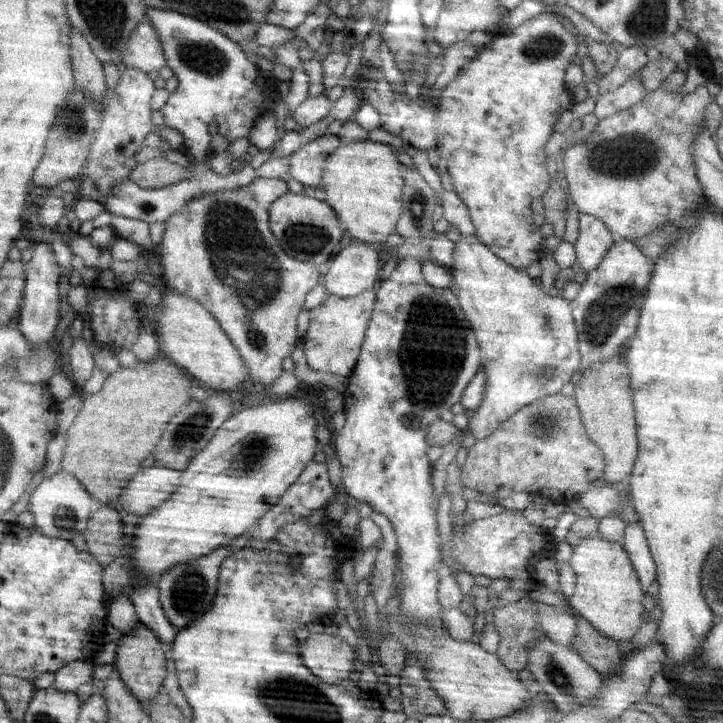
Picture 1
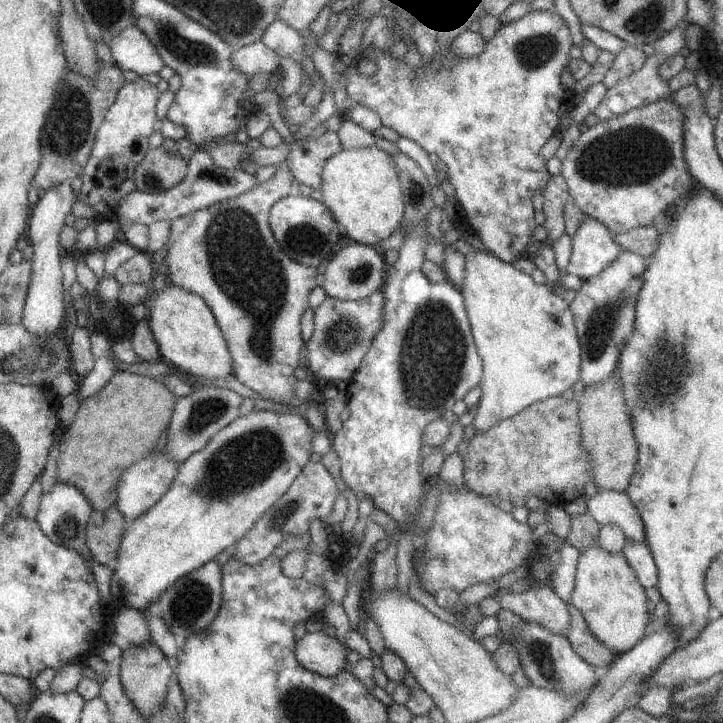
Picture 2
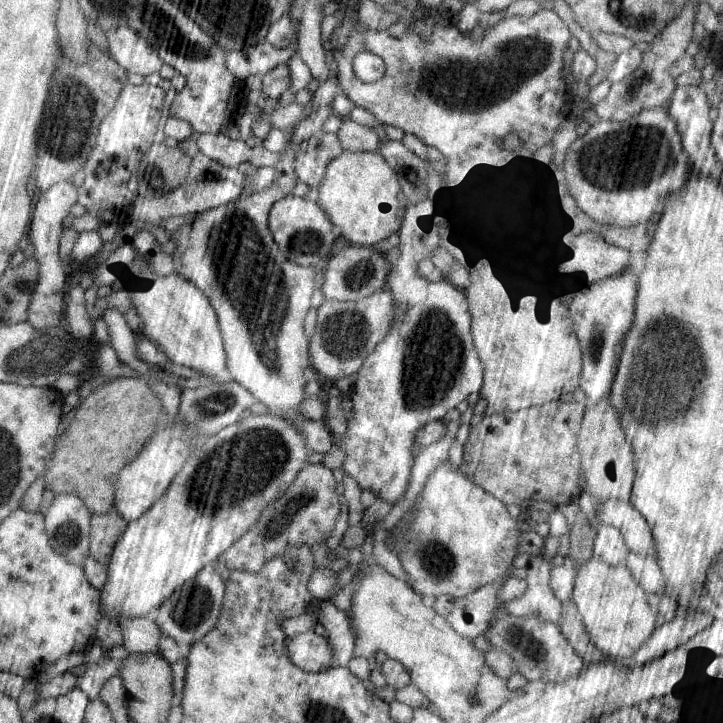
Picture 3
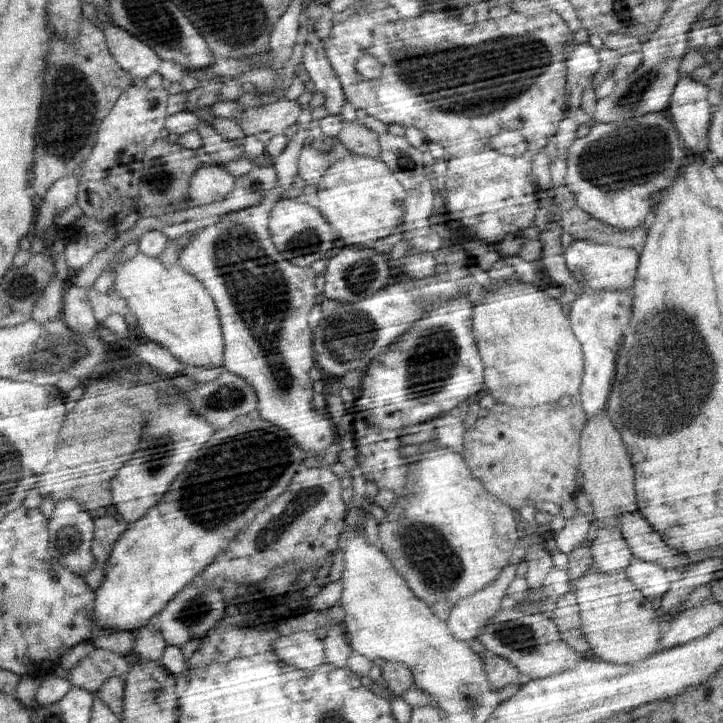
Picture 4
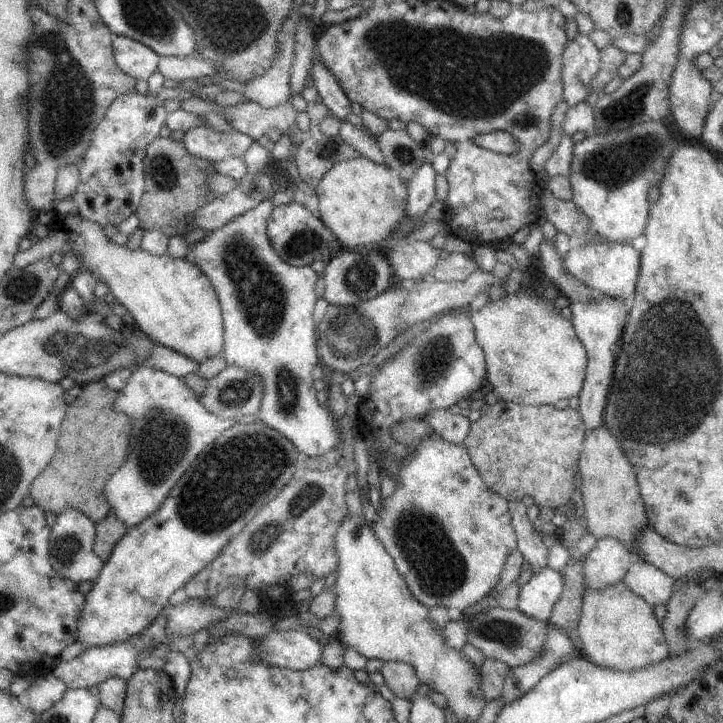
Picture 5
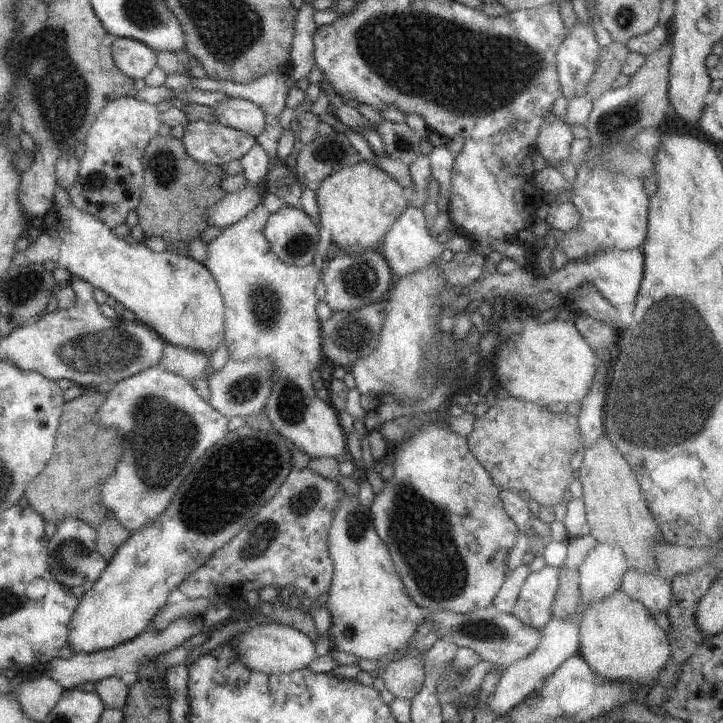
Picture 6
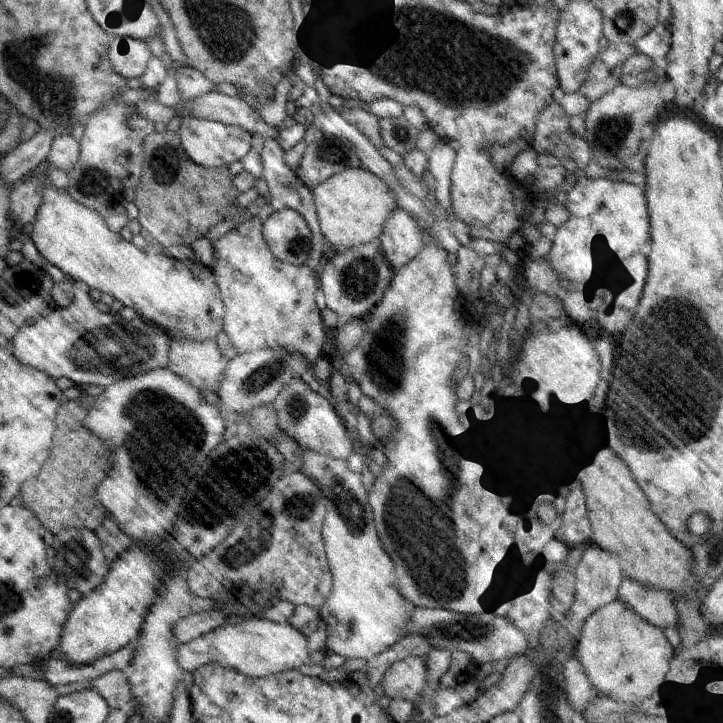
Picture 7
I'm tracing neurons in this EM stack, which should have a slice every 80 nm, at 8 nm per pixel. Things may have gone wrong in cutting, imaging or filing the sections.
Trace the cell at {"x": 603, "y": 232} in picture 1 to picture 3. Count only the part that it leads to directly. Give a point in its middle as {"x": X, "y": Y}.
{"x": 588, "y": 259}

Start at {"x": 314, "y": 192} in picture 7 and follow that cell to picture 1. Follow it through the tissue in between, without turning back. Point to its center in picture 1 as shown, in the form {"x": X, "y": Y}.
{"x": 362, "y": 181}

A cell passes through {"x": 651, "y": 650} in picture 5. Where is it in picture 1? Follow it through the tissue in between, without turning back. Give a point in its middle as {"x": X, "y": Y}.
{"x": 607, "y": 593}

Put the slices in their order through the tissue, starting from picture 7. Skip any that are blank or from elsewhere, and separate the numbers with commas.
7, 6, 5, 4, 3, 2, 1

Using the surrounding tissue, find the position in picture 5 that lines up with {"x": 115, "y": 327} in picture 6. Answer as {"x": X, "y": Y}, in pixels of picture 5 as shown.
{"x": 115, "y": 327}

